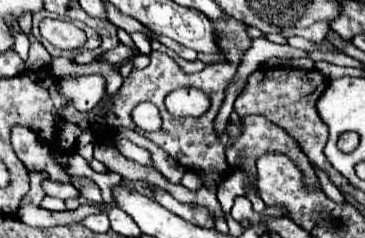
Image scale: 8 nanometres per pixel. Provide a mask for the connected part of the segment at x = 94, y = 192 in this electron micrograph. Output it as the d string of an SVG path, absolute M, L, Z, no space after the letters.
M73 178L73 184L75 184L75 188L81 190L81 196L83 196L87 202L91 202L91 204L101 202L101 190L99 190L99 186L97 186L95 182L91 182L91 180L87 180L87 178L83 178L83 180Z

